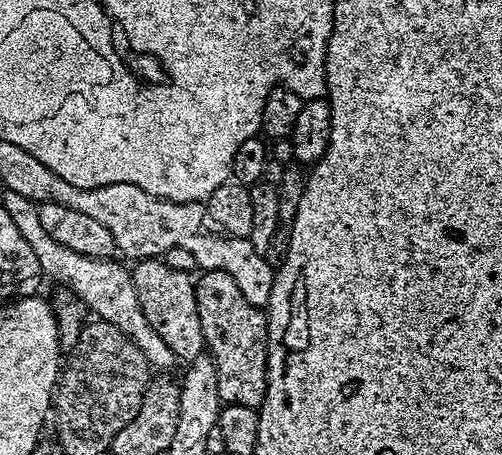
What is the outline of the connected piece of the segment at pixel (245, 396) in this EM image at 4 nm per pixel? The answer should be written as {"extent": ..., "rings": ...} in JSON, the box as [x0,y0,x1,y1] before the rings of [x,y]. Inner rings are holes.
{"extent":[195,271,268,409],"rings":[[[201,271],[195,277],[198,318],[202,322],[202,334],[207,355],[212,357],[218,373],[218,394],[224,404],[237,404],[259,409],[268,385],[268,322],[265,313],[246,302],[242,290],[238,290],[234,278],[225,272]]]}

